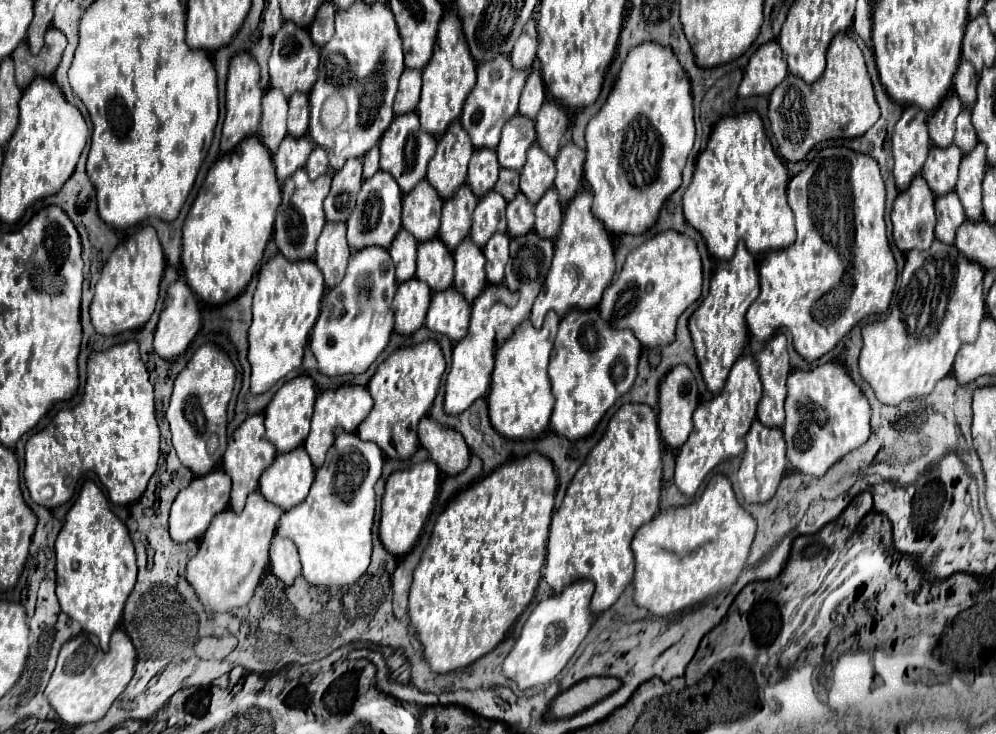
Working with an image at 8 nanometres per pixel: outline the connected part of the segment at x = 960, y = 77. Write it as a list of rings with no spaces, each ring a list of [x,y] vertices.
[[[961,60],[957,74],[955,74],[955,92],[961,96],[963,106],[971,108],[973,100],[977,98],[977,72],[973,70],[973,64],[969,60]]]

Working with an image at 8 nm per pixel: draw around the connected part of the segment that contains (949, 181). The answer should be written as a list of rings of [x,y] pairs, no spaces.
[[[955,144],[947,146],[947,148],[933,146],[929,150],[927,162],[923,166],[923,178],[927,180],[927,184],[935,196],[941,196],[955,188],[961,156],[963,154]]]

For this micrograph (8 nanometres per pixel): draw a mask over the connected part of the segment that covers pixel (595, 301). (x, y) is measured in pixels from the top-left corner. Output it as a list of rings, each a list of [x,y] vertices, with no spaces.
[[[581,190],[573,200],[569,200],[565,208],[561,230],[555,238],[553,262],[547,272],[541,294],[537,296],[531,310],[533,328],[541,328],[543,318],[549,310],[557,312],[563,318],[563,314],[567,314],[569,308],[589,310],[589,308],[599,306],[603,290],[609,286],[615,274],[613,244],[601,220],[597,220],[591,214],[591,202],[593,202],[593,194],[589,190]]]

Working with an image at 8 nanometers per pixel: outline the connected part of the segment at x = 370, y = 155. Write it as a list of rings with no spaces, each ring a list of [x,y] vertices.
[[[373,146],[363,156],[363,178],[371,178],[379,170],[379,146]]]

